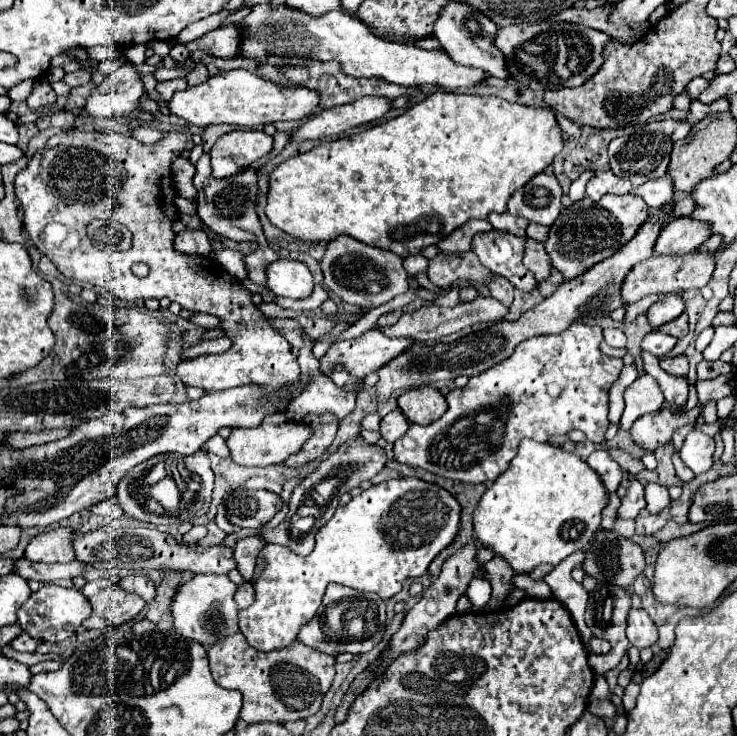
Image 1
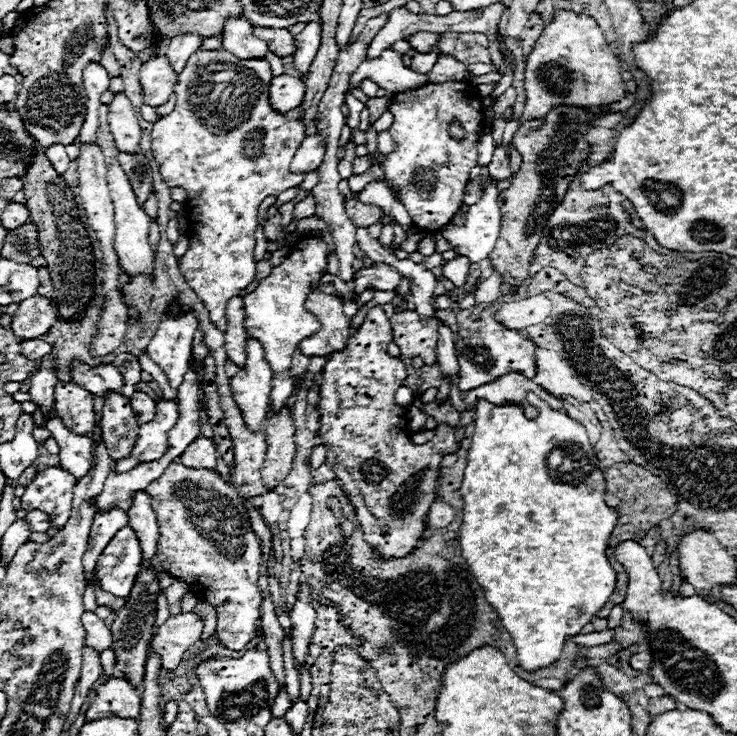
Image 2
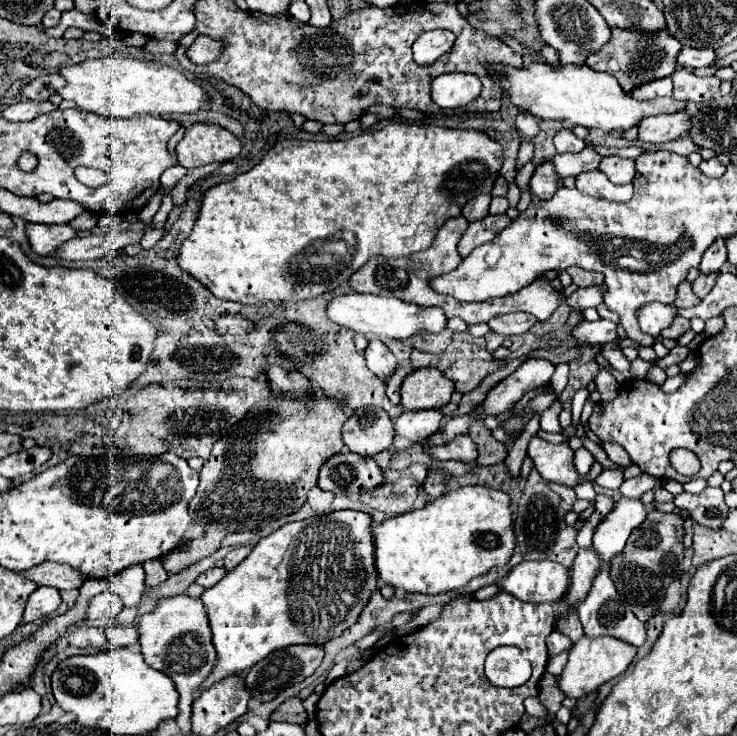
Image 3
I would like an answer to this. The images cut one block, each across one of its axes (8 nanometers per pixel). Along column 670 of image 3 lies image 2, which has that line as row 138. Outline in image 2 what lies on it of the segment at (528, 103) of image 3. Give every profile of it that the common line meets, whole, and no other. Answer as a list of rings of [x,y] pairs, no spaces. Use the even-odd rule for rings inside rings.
[[[102,104],[100,108],[100,126],[98,126],[98,132],[96,132],[96,138],[98,138],[98,144],[102,148],[102,154],[104,154],[104,162],[106,162],[106,182],[108,182],[108,190],[110,190],[110,198],[112,198],[112,204],[114,204],[114,226],[116,226],[116,234],[114,234],[114,250],[118,254],[118,262],[120,266],[124,268],[124,272],[134,278],[138,274],[144,274],[148,278],[152,278],[152,268],[154,268],[154,248],[152,244],[148,242],[148,226],[150,226],[150,216],[142,210],[142,206],[138,204],[134,192],[132,192],[132,186],[124,174],[124,170],[120,168],[118,160],[116,160],[116,154],[118,154],[118,148],[114,144],[114,138],[108,130],[108,120],[106,120],[106,114],[108,114],[108,106]]]

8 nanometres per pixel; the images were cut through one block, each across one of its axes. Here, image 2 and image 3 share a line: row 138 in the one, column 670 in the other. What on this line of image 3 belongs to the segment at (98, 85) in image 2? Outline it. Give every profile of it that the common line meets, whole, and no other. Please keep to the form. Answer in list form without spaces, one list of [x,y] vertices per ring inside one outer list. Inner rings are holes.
[[[666,78],[666,80],[652,80],[650,84],[642,84],[642,88],[634,88],[630,96],[634,96],[636,100],[650,100],[656,96],[670,96],[672,91],[673,84],[670,78]]]

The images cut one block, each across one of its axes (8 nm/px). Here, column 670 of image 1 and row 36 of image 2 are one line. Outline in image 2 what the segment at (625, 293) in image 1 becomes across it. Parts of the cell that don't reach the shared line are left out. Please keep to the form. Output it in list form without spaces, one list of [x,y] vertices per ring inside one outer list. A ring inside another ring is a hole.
[[[254,26],[252,32],[254,32],[254,36],[260,36],[260,40],[264,40],[268,44],[270,52],[274,52],[276,56],[280,56],[280,58],[292,56],[294,38],[286,28],[260,28],[260,26]]]

